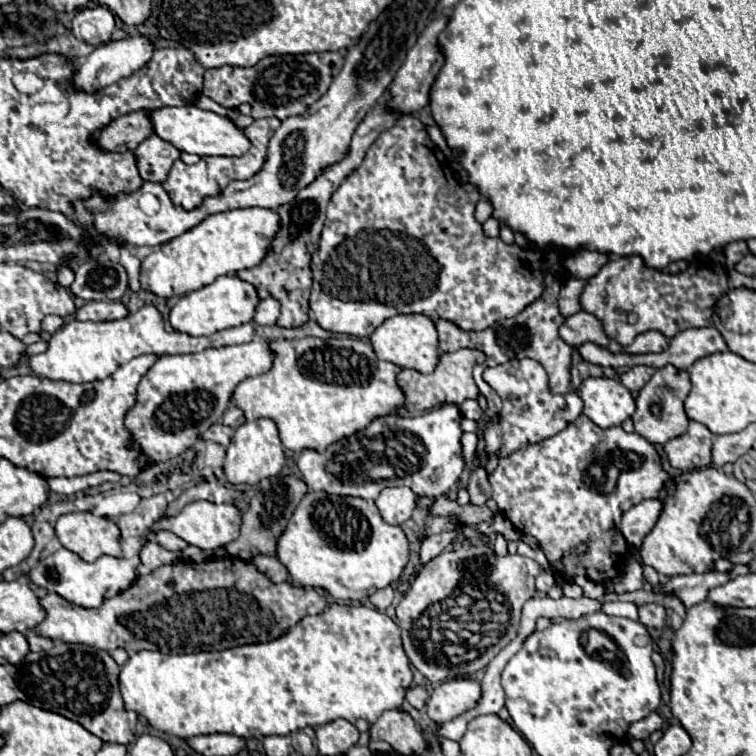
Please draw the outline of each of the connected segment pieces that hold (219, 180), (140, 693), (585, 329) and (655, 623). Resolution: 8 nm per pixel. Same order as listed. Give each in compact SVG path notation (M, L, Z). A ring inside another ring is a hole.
M270 117L270 119L256 119L250 127L246 127L244 133L252 141L252 147L242 157L202 157L200 163L196 163L196 165L186 165L184 161L176 161L166 183L162 183L162 187L170 193L172 201L176 201L176 205L182 205L184 209L192 209L192 207L200 205L206 195L218 195L230 181L250 179L250 175L254 175L262 167L262 163L266 159L268 139L272 137L272 133L278 125L280 125L280 121L276 117Z
M332 603L330 609L322 615L304 617L296 627L290 629L290 633L270 643L242 645L242 647L232 647L224 651L212 651L212 653L202 651L202 653L190 653L190 655L164 655L160 651L138 651L138 653L130 653L130 659L122 665L122 671L120 671L120 691L122 691L126 709L136 711L138 715L146 717L154 729L164 731L172 737L180 737L180 739L192 739L198 735L212 735L212 733L232 733L244 739L262 739L268 735L288 735L304 727L320 727L342 717L350 723L356 723L358 719L366 719L368 723L374 723L384 711L402 707L404 693L410 685L412 685L412 671L410 671L410 661L402 649L398 625L388 615L378 613L376 609L346 607L338 603Z
M586 311L568 317L560 327L560 337L572 347L580 347L584 343L594 343L600 347L612 345L612 339L604 333L604 325L600 325L600 321L596 321L596 317Z
M646 603L638 609L638 615L640 615L640 623L646 625L646 627L654 627L658 631L666 629L666 611L662 605L658 603Z

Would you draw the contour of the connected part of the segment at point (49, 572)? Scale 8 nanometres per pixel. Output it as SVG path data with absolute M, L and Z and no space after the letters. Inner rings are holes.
M60 549L46 559L42 559L32 571L30 571L30 581L46 591L54 591L66 601L80 605L80 607L100 607L104 599L110 599L118 595L120 591L128 589L134 579L136 579L136 565L140 562L139 555L132 558L110 557L102 555L94 563L82 561L76 553L68 549Z

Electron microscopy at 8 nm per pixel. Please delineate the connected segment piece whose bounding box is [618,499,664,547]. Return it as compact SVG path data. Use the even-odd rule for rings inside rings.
M648 499L648 501L642 501L640 505L634 505L630 511L624 513L618 527L632 547L638 547L642 539L654 529L662 513L662 507L664 507L662 499Z

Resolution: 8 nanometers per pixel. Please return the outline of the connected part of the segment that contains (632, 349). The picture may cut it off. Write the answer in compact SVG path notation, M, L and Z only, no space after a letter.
M648 331L638 335L632 345L622 347L622 351L624 353L658 353L658 351L664 351L666 347L668 347L668 339L662 333Z

